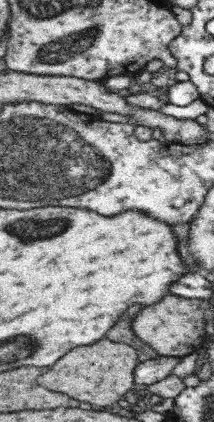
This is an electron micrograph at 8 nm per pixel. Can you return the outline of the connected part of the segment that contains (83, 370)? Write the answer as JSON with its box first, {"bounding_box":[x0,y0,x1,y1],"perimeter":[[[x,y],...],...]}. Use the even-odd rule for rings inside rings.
{"bounding_box":[37,338,139,406],"perimeter":[[[101,338],[91,346],[79,346],[69,350],[49,368],[47,374],[41,374],[37,382],[53,392],[63,392],[75,400],[91,402],[95,406],[109,406],[117,402],[129,388],[133,388],[133,371],[139,363],[139,355],[131,345],[117,344],[111,342],[111,339]]]}

